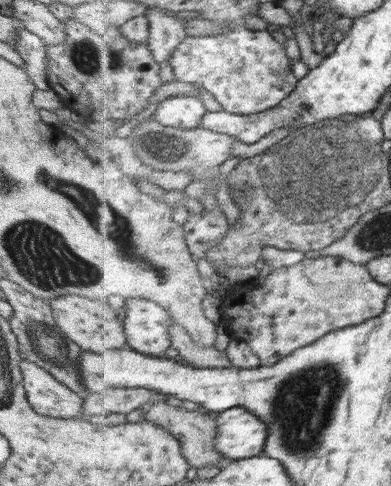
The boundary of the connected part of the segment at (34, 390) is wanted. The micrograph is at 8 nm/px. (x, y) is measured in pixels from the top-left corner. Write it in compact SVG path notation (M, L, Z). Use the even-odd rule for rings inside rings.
M21 360L19 371L23 391L30 408L51 419L82 416L82 398L56 381L36 363Z

